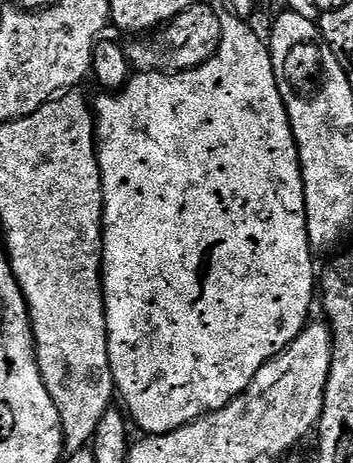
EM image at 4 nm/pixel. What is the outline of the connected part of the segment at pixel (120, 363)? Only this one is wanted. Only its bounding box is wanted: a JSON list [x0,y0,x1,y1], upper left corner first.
[92,17,316,436]

